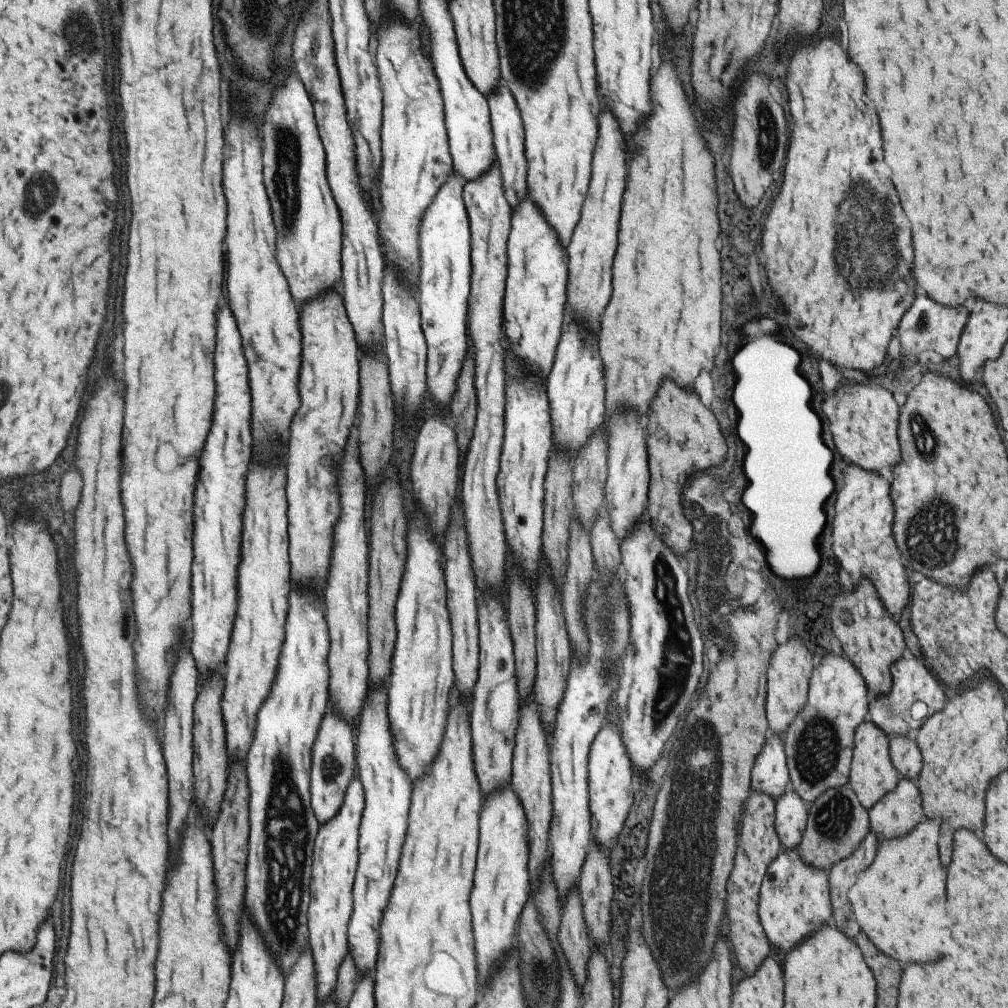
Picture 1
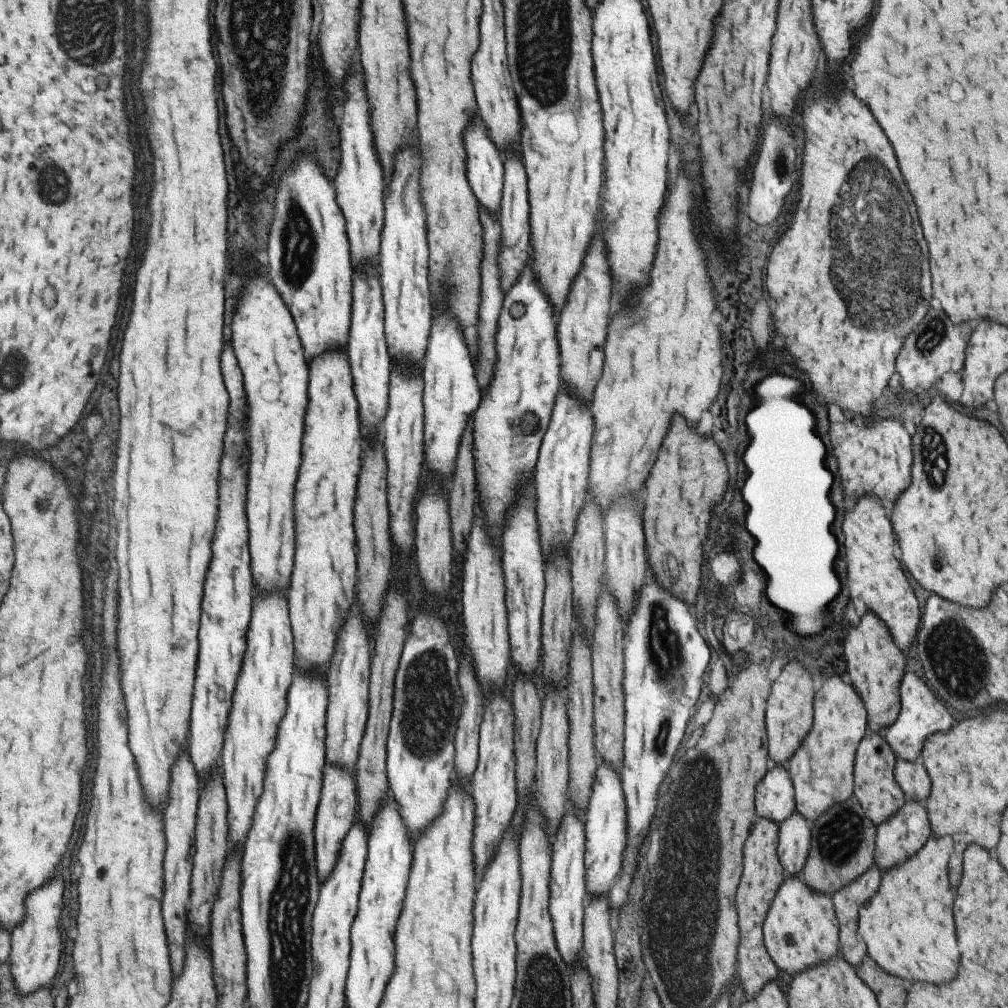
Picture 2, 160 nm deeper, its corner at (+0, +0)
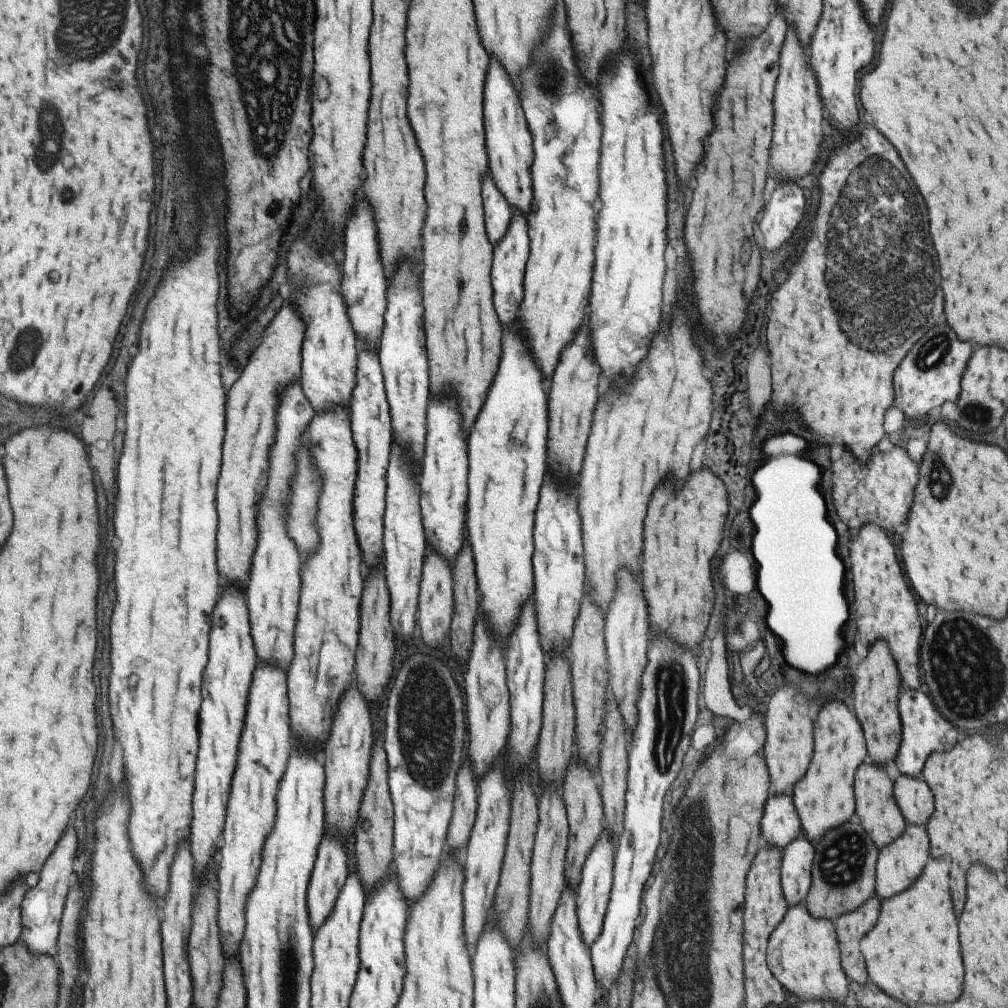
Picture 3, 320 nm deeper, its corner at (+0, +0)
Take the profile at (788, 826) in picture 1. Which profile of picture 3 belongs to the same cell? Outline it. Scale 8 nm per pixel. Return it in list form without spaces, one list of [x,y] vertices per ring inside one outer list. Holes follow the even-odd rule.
[[[800,832],[781,851],[780,885],[787,908],[805,904],[814,848]]]

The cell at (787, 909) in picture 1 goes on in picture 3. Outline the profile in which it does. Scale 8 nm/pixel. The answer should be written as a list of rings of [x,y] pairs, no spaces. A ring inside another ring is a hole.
[[[794,905],[786,909],[782,921],[767,941],[765,960],[775,980],[801,1000],[839,1000],[847,998],[847,980],[840,965],[840,950],[832,922],[812,917],[806,908]]]

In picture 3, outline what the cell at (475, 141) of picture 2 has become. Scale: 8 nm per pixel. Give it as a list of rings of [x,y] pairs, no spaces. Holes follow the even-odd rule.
[[[483,178],[483,188],[480,190],[480,195],[484,210],[485,232],[493,246],[505,236],[511,220],[511,210],[509,210],[509,205],[503,195],[489,178]]]

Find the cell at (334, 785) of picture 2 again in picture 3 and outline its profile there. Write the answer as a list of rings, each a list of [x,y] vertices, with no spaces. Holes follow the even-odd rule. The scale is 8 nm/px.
[[[323,836],[317,848],[317,858],[309,880],[307,898],[305,898],[309,908],[309,926],[311,926],[312,936],[325,920],[325,916],[329,916],[345,876],[347,876],[347,856],[339,840],[335,840],[335,836],[333,838]]]

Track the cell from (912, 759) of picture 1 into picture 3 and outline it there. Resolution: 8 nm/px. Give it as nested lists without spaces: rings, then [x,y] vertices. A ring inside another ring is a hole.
[[[900,775],[893,782],[892,793],[906,824],[924,828],[934,811],[934,802],[923,780]]]

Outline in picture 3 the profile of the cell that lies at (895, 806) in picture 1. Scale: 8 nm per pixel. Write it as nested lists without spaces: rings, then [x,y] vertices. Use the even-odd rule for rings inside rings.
[[[907,824],[906,829],[894,841],[878,850],[874,866],[874,894],[879,900],[898,895],[917,880],[917,876],[921,874],[923,866],[930,858],[928,850],[928,836],[925,829],[919,825]]]

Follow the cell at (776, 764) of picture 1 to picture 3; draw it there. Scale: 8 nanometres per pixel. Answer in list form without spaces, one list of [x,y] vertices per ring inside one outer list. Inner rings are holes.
[[[773,796],[765,801],[760,820],[763,844],[776,847],[781,852],[800,832],[800,822],[791,798]]]

